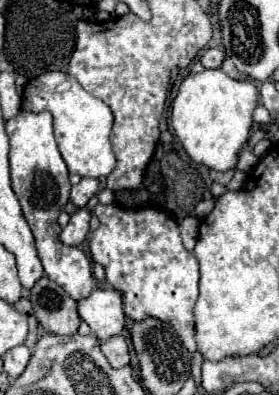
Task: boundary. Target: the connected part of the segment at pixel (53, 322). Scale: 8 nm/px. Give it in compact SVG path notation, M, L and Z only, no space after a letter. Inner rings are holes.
M42 276L30 290L30 302L38 322L46 332L58 336L72 336L78 332L80 314L76 312L76 300L72 300L56 282Z

